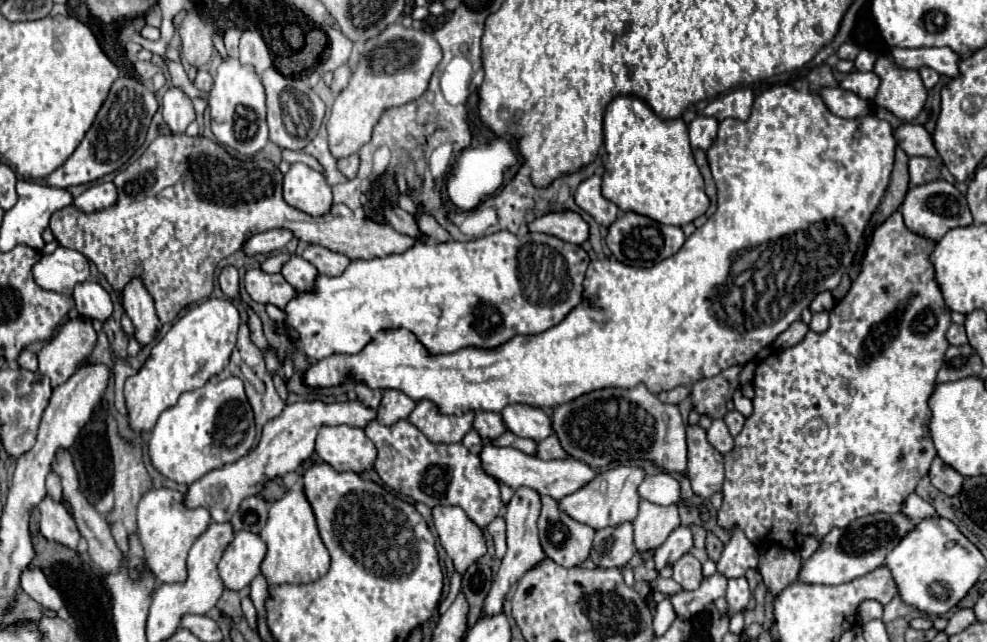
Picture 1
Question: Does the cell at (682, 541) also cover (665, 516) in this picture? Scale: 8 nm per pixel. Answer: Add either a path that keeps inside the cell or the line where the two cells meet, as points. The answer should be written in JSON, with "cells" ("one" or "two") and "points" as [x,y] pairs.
{"cells":"two","points":[[655,550],[661,547],[670,536],[670,533],[675,531],[681,524]]}

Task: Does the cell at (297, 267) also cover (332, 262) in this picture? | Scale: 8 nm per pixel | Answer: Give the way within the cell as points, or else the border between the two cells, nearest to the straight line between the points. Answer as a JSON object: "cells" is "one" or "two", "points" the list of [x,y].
{"cells":"two","points":[[302,256],[304,259],[306,259],[306,261],[309,261],[310,263],[312,263],[312,265],[314,265],[314,267],[316,267],[319,276]]}

